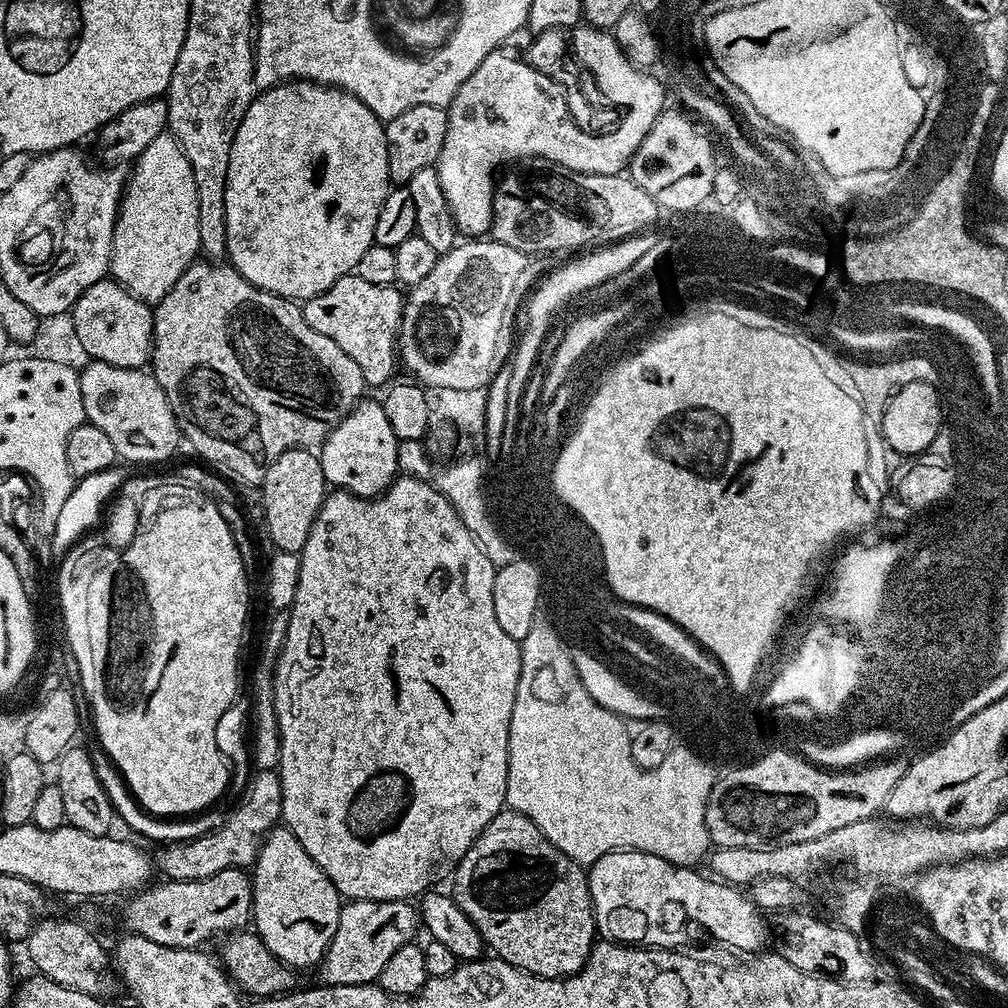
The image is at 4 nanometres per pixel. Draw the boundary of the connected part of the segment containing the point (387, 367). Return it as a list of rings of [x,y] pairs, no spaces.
[[[349,274],[302,304],[306,322],[310,322],[318,334],[326,334],[330,342],[338,342],[338,347],[358,362],[358,370],[362,370],[368,386],[387,385],[393,379],[392,371],[398,368],[398,333],[406,299],[405,293],[398,289],[391,284],[366,282],[366,278]]]

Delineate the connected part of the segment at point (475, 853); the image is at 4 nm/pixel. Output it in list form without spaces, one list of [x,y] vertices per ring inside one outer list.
[[[499,812],[466,850],[466,854],[456,865],[451,880],[452,899],[462,910],[462,914],[466,914],[470,922],[474,922],[485,945],[491,951],[493,948],[496,951],[493,953],[499,959],[532,976],[545,976],[547,980],[572,976],[584,967],[598,936],[585,869],[566,858],[566,854],[552,845],[544,837],[542,830],[538,830],[538,826],[534,826],[534,822],[530,822],[530,818],[526,818],[521,812]]]

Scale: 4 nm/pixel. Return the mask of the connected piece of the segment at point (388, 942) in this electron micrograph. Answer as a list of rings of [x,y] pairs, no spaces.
[[[348,900],[340,909],[338,930],[328,943],[318,971],[325,985],[370,984],[379,981],[382,966],[406,943],[417,928],[418,908],[408,900]]]

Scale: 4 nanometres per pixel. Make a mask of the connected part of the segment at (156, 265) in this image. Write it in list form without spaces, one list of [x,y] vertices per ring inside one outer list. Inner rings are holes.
[[[165,130],[162,134],[158,134],[158,138],[154,138],[154,142],[150,142],[150,146],[146,146],[146,150],[142,150],[142,154],[137,156],[134,161],[136,169],[132,172],[128,184],[123,185],[122,195],[120,198],[120,210],[116,213],[116,225],[114,226],[114,234],[112,235],[112,258],[110,261],[110,276],[116,283],[127,288],[129,292],[133,292],[139,300],[145,302],[158,302],[164,295],[171,290],[174,282],[178,282],[178,278],[187,270],[198,256],[200,252],[200,239],[198,238],[198,190],[194,186],[194,170],[190,170],[190,162],[184,153],[184,147],[177,142],[176,137],[171,132]]]

